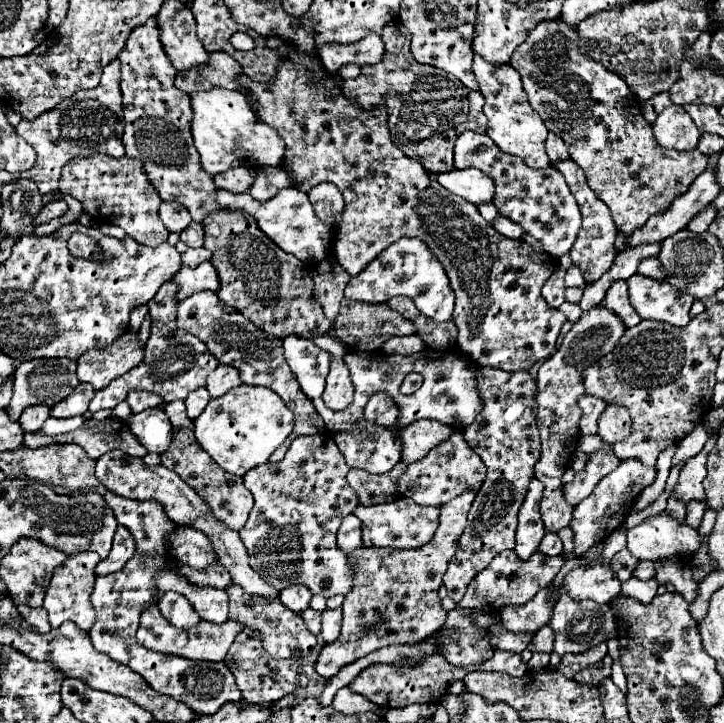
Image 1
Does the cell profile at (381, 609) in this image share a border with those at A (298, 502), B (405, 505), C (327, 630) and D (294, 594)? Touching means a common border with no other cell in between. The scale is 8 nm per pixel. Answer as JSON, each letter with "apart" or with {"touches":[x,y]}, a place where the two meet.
{"A":{"touches":[353,573]},"B":{"touches":[409,548]},"C":{"touches":[339,630]},"D":"apart"}

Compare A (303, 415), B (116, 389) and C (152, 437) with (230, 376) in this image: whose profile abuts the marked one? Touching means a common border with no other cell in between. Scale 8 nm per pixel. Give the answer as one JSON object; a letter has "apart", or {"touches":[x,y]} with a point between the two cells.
{"A":{"touches":[234,368]},"B":{"touches":[209,375]},"C":"apart"}

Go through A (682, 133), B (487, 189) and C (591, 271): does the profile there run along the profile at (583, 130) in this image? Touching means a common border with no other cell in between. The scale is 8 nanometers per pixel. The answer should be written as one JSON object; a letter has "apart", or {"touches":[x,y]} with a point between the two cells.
{"A":{"touches":[665,146]},"B":"apart","C":{"touches":[595,192]}}

